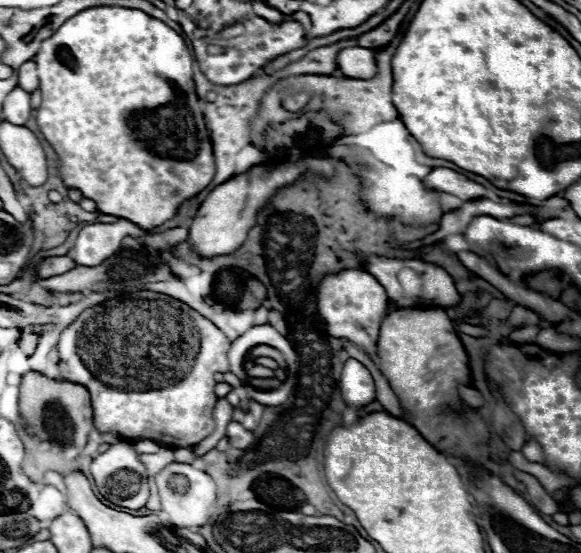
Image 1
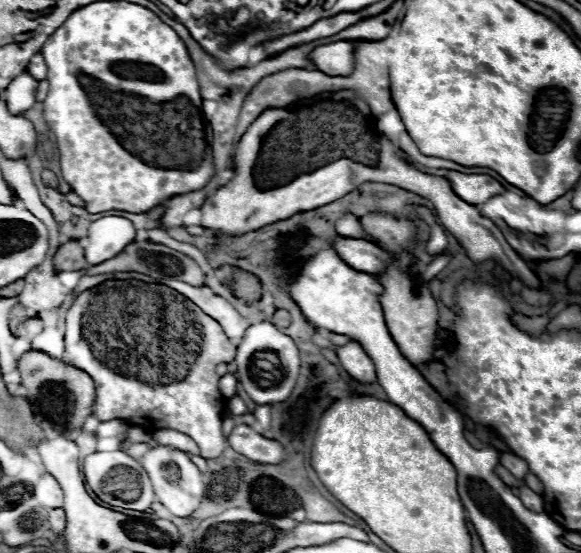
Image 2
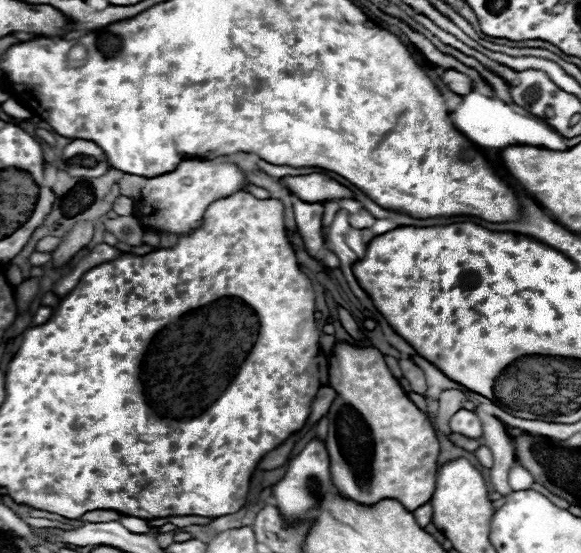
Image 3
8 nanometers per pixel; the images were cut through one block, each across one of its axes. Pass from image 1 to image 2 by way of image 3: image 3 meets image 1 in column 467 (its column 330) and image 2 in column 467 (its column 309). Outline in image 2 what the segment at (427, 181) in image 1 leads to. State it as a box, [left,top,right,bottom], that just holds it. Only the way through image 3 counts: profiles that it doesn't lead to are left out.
[446,170,506,204]

